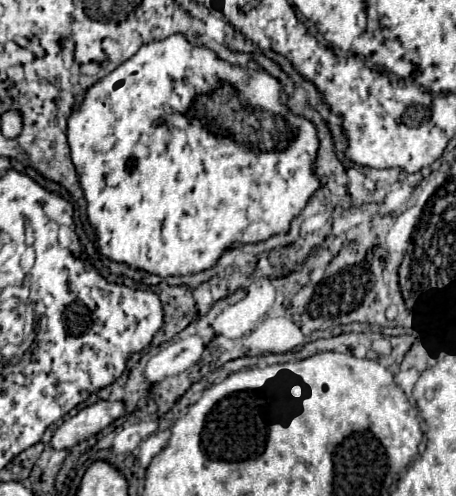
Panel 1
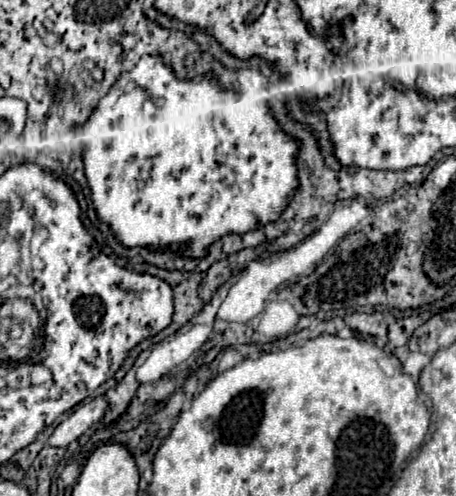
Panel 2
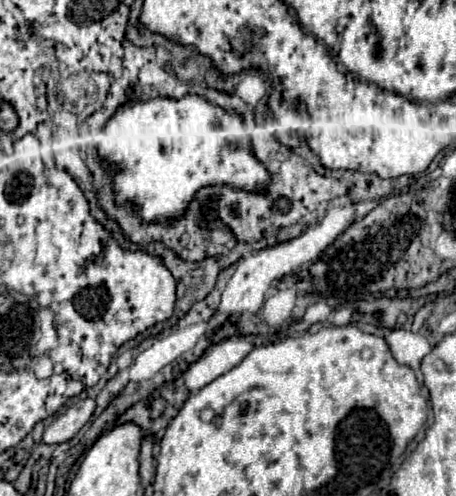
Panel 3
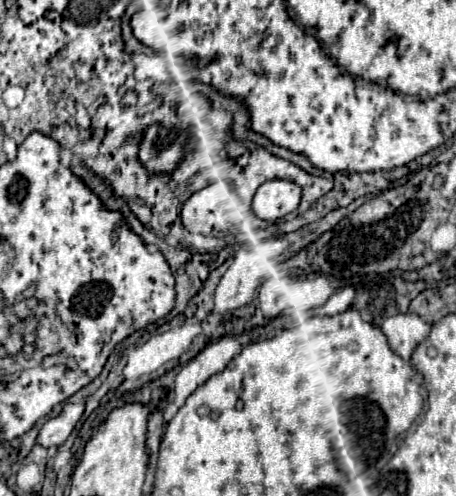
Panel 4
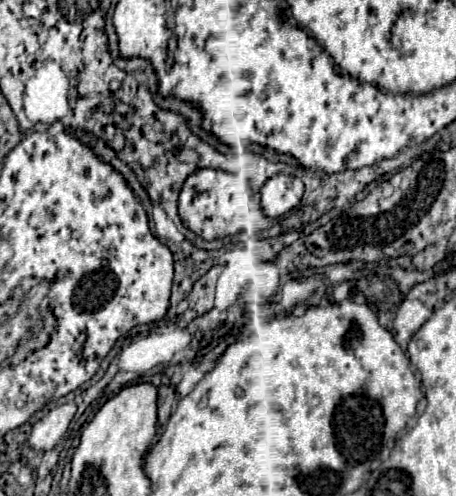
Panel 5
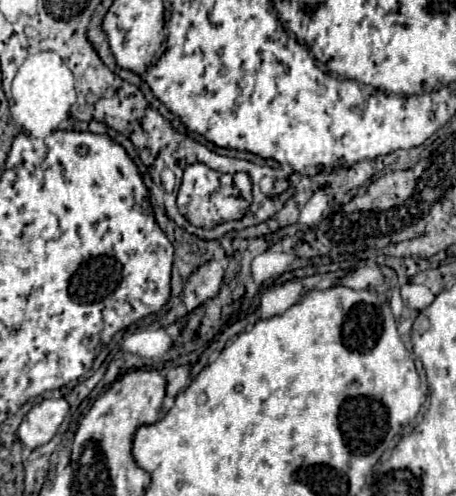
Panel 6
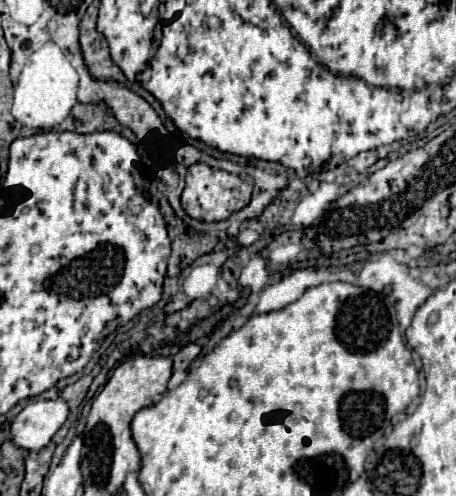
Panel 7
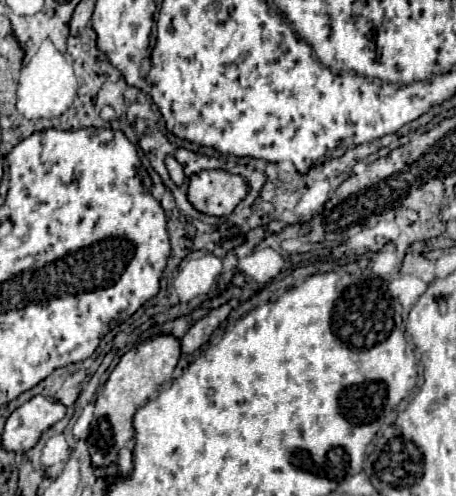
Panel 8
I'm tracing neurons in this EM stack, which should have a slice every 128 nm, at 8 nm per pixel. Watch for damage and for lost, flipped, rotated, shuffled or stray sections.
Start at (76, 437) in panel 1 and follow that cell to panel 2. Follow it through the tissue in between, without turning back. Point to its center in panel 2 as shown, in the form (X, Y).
(82, 421)

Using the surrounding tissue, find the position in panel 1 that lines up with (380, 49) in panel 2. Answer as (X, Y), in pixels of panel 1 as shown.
(377, 45)

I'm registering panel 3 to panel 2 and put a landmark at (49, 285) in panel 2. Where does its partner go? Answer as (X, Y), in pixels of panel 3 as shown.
(49, 284)

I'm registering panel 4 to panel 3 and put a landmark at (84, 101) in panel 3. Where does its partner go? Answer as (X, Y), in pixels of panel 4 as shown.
(89, 103)

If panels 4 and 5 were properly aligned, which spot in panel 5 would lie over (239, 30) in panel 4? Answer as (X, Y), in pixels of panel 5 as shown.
(237, 29)

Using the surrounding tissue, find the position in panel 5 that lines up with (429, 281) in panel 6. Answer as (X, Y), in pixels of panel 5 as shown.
(424, 284)

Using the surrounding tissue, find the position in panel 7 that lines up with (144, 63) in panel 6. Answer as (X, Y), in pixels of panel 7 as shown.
(144, 62)

